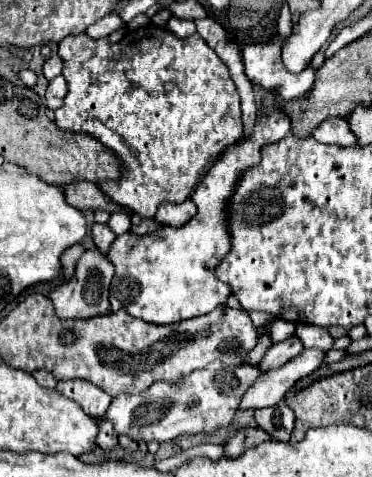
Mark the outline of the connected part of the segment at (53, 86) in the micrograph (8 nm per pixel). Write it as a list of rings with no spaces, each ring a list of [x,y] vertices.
[[[56,76],[54,80],[50,80],[48,88],[46,88],[46,104],[50,110],[60,108],[60,104],[64,102],[68,94],[68,82],[64,76]]]

